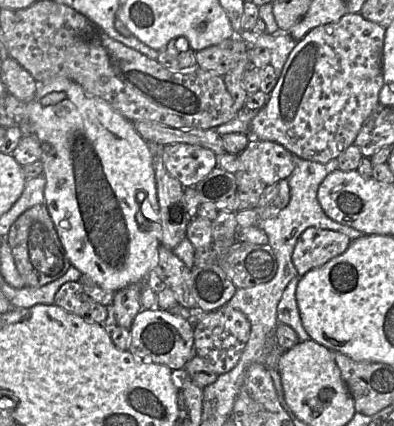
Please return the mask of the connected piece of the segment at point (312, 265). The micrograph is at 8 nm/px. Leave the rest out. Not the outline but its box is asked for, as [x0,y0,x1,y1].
[292,227,352,277]

